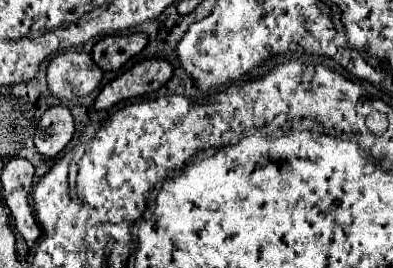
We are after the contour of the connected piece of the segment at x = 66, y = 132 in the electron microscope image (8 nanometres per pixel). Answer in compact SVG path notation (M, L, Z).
M57 104L45 110L35 132L35 146L41 156L57 156L73 138L75 126L71 110L65 104Z

